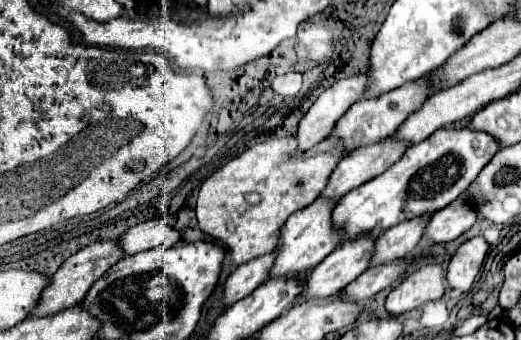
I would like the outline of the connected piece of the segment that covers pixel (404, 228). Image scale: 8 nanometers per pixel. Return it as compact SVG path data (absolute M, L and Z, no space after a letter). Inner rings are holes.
M414 217L412 221L402 221L394 229L388 229L388 233L382 233L376 239L370 267L378 267L382 263L404 259L406 255L410 255L422 239L428 219L430 217Z

